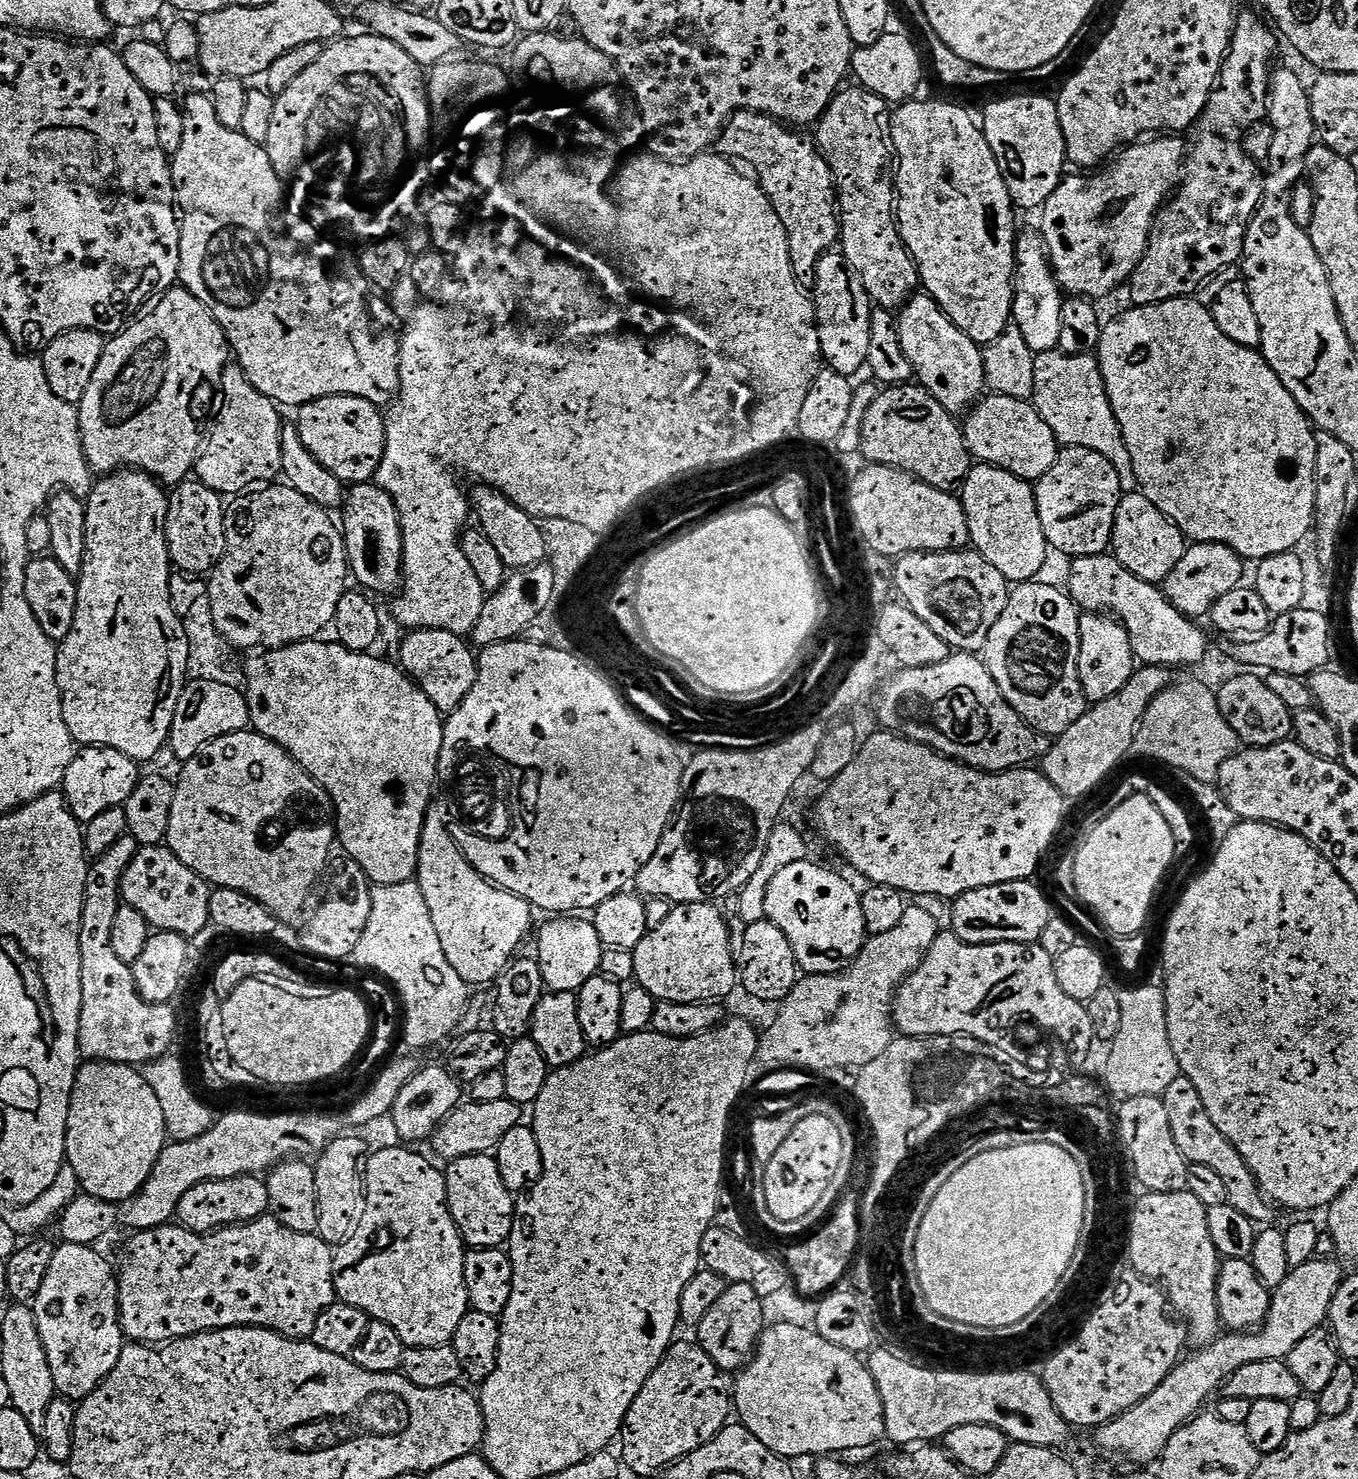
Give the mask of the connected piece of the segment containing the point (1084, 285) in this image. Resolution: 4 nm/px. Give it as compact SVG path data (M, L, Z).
M1164 134L1159 138L1137 142L1123 149L1122 155L1115 161L1117 164L1109 172L1100 170L1095 174L1065 175L1058 190L1050 194L1042 209L1042 235L1048 245L1052 271L1056 273L1056 280L1065 293L1097 298L1096 296L1108 296L1115 288L1120 288L1123 284L1125 287L1131 281L1134 270L1146 254L1160 209L1185 178L1186 151L1184 152L1184 144L1180 140L1183 139Z

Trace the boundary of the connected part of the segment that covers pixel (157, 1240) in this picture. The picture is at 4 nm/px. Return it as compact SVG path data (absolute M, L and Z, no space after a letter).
M270 1214L259 1216L245 1224L234 1224L231 1228L219 1228L216 1232L201 1234L192 1232L175 1223L163 1224L161 1228L137 1232L131 1237L132 1253L124 1260L124 1265L118 1268L118 1283L120 1285L120 1329L133 1344L151 1344L163 1346L174 1340L187 1336L196 1336L199 1332L217 1332L219 1328L270 1328L272 1331L289 1336L292 1340L302 1340L311 1337L318 1318L322 1312L337 1303L336 1295L336 1253L333 1245L328 1244L316 1232L299 1232L290 1230L290 1226L282 1226L278 1218Z

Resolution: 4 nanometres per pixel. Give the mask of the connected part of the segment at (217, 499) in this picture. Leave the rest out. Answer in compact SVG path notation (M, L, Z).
M189 478L171 489L164 533L168 536L168 555L179 571L208 574L220 563L228 549L225 511L226 504L220 493L210 490L210 486L200 480Z

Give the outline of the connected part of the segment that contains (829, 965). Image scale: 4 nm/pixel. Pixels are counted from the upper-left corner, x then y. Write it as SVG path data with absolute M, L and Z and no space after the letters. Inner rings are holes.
M814 860L794 862L776 874L766 891L765 914L790 938L801 973L829 976L846 971L858 959L868 931L862 916L861 889Z

